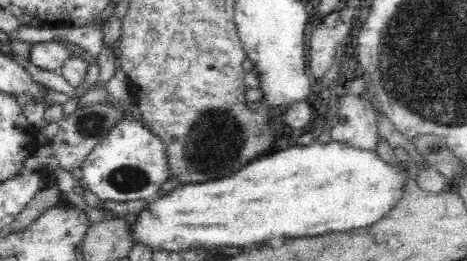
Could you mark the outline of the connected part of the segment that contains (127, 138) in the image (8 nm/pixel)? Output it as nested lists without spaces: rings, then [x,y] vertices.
[[[130,114],[126,118],[119,118],[109,131],[104,132],[97,145],[87,154],[86,160],[81,164],[82,181],[98,196],[99,200],[128,202],[133,200],[149,201],[157,196],[160,186],[170,176],[166,147],[158,135],[148,132],[142,122],[134,120]]]

